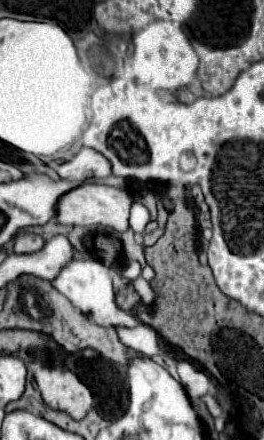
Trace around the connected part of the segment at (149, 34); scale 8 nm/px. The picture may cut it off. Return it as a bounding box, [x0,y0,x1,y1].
[131,20,199,92]

